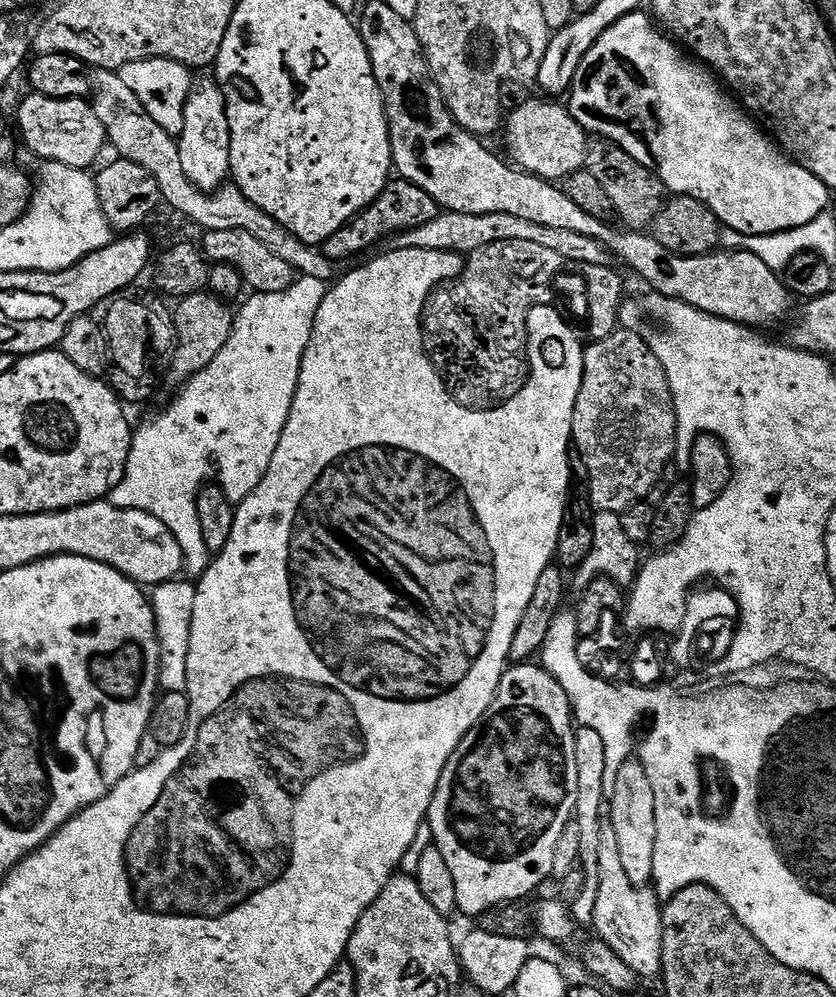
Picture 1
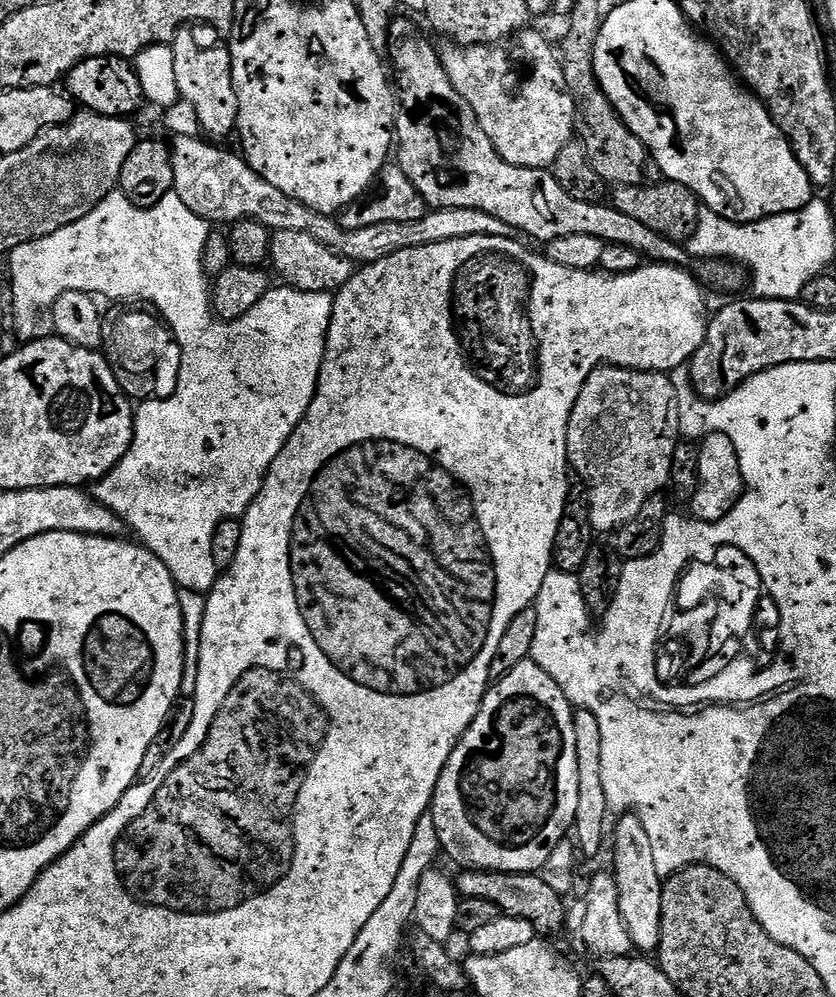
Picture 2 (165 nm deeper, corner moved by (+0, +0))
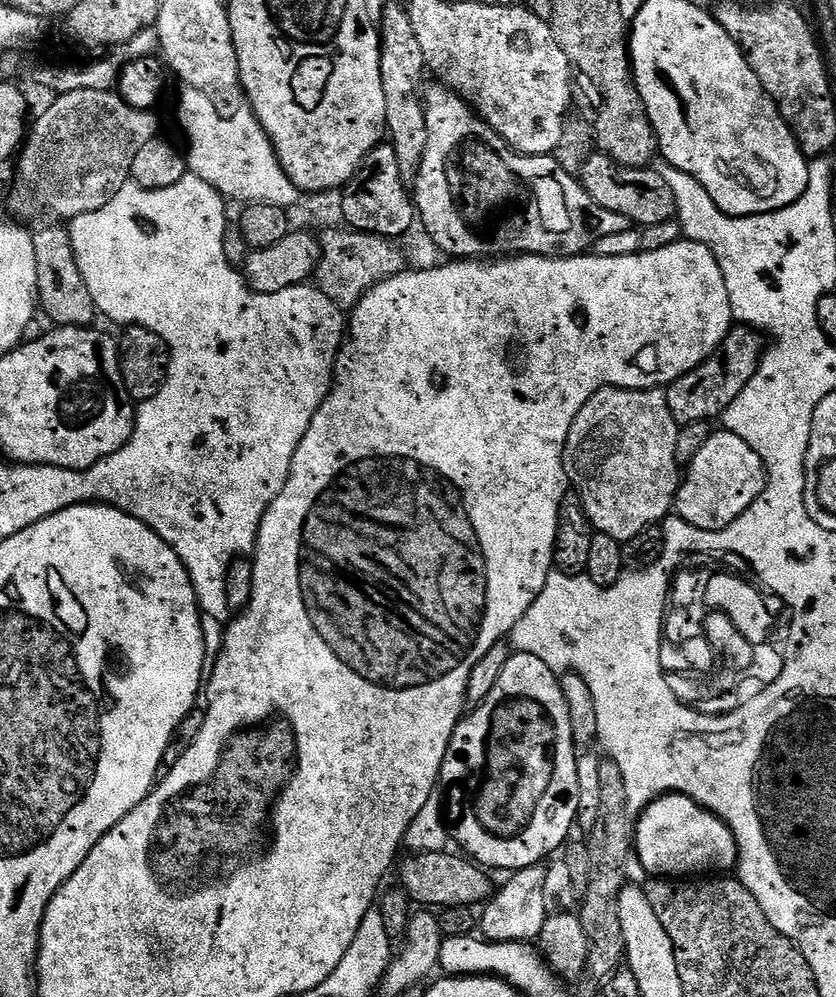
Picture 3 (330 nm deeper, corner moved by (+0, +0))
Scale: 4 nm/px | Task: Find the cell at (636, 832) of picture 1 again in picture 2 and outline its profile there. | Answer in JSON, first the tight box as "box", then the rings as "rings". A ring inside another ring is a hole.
{"box":[610,814,664,954],"rings":[[[634,814],[621,816],[624,817],[617,824],[615,821],[614,831],[610,836],[610,852],[612,848],[610,868],[616,877],[622,918],[626,922],[626,930],[630,930],[632,948],[640,954],[652,954],[660,947],[664,880],[654,867],[654,850],[650,847],[646,826],[642,826],[642,822]]]}

